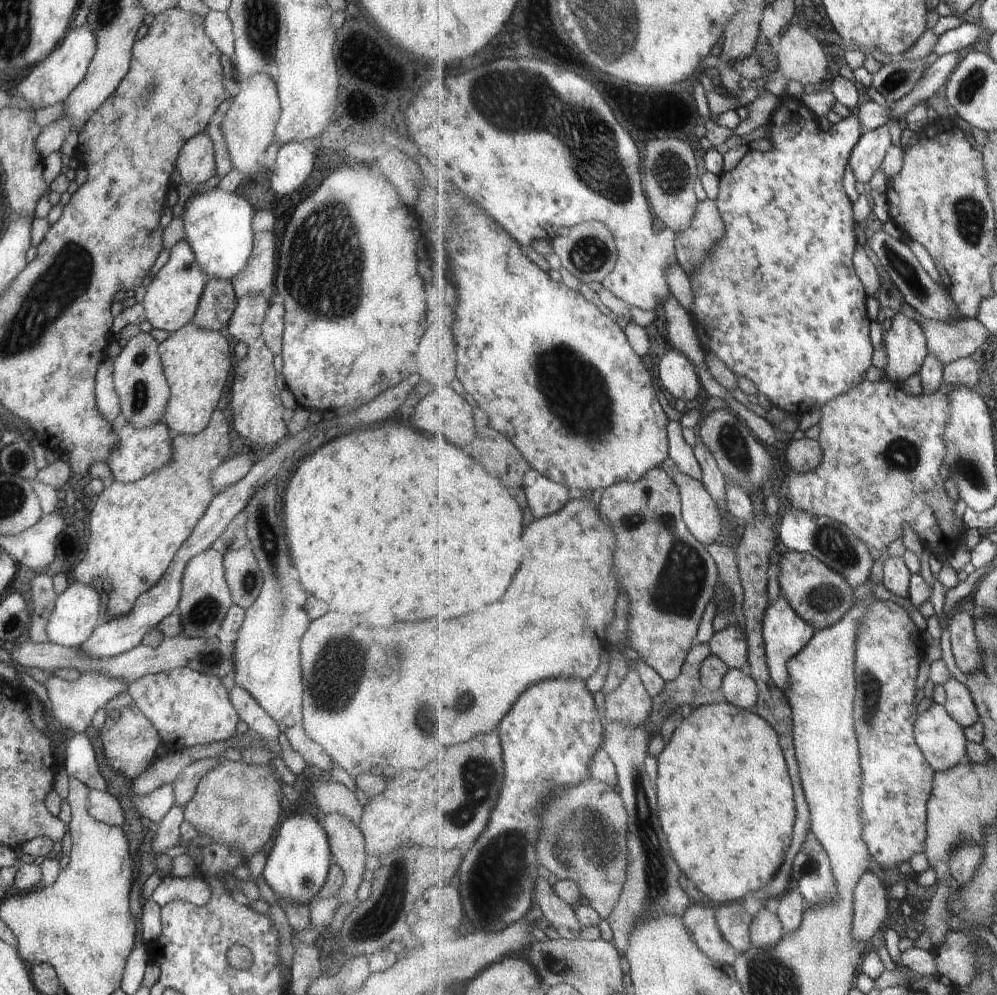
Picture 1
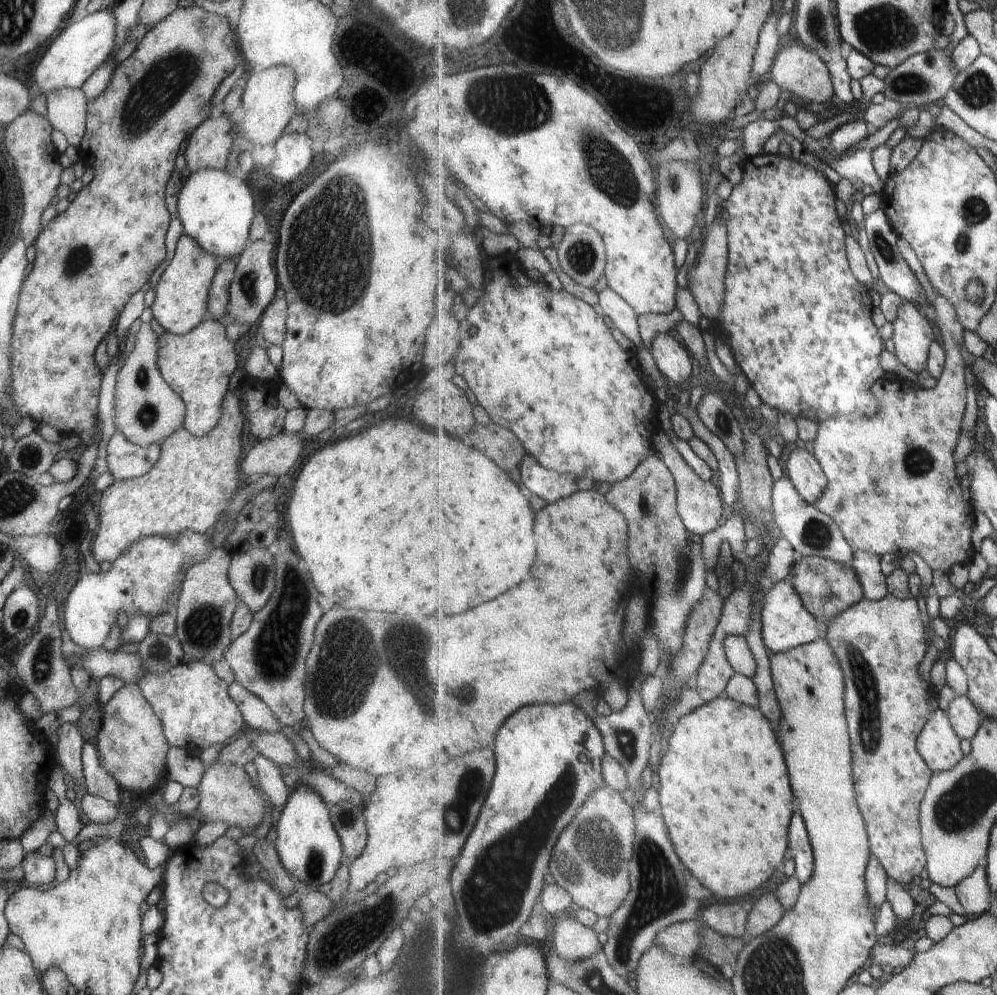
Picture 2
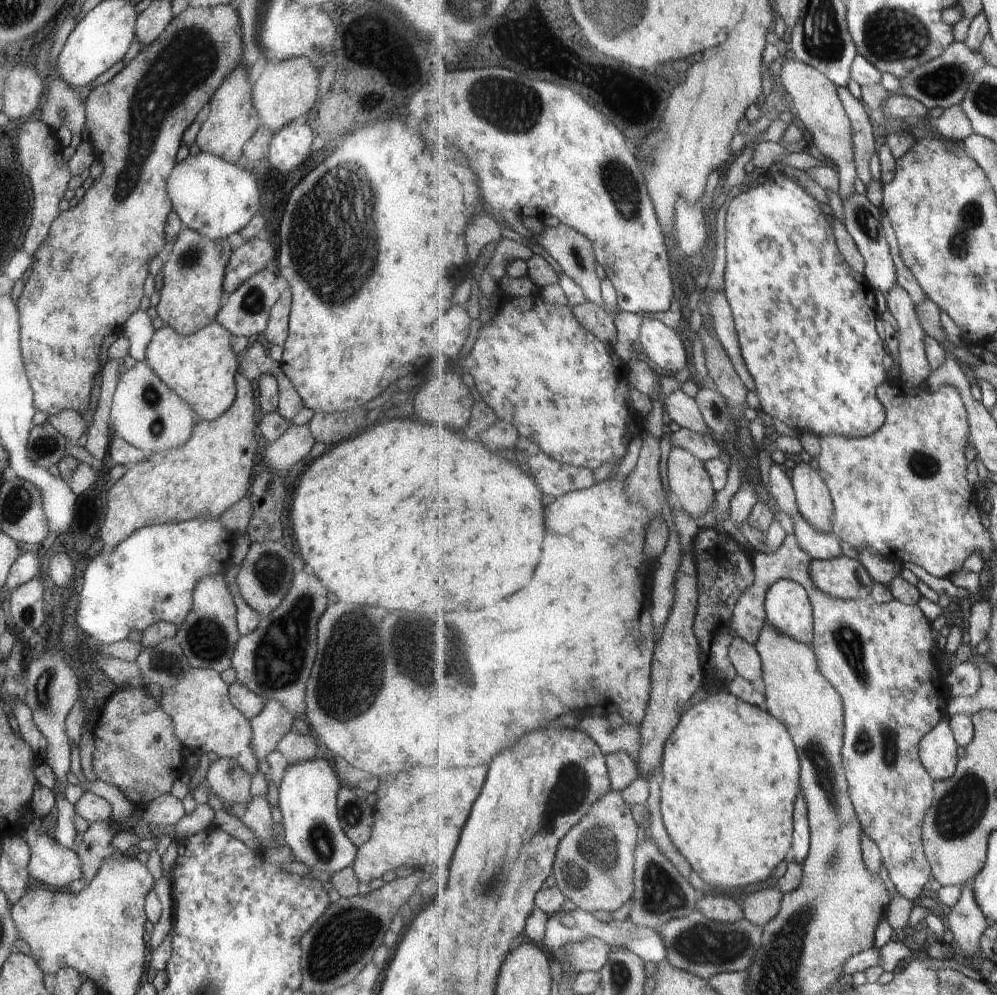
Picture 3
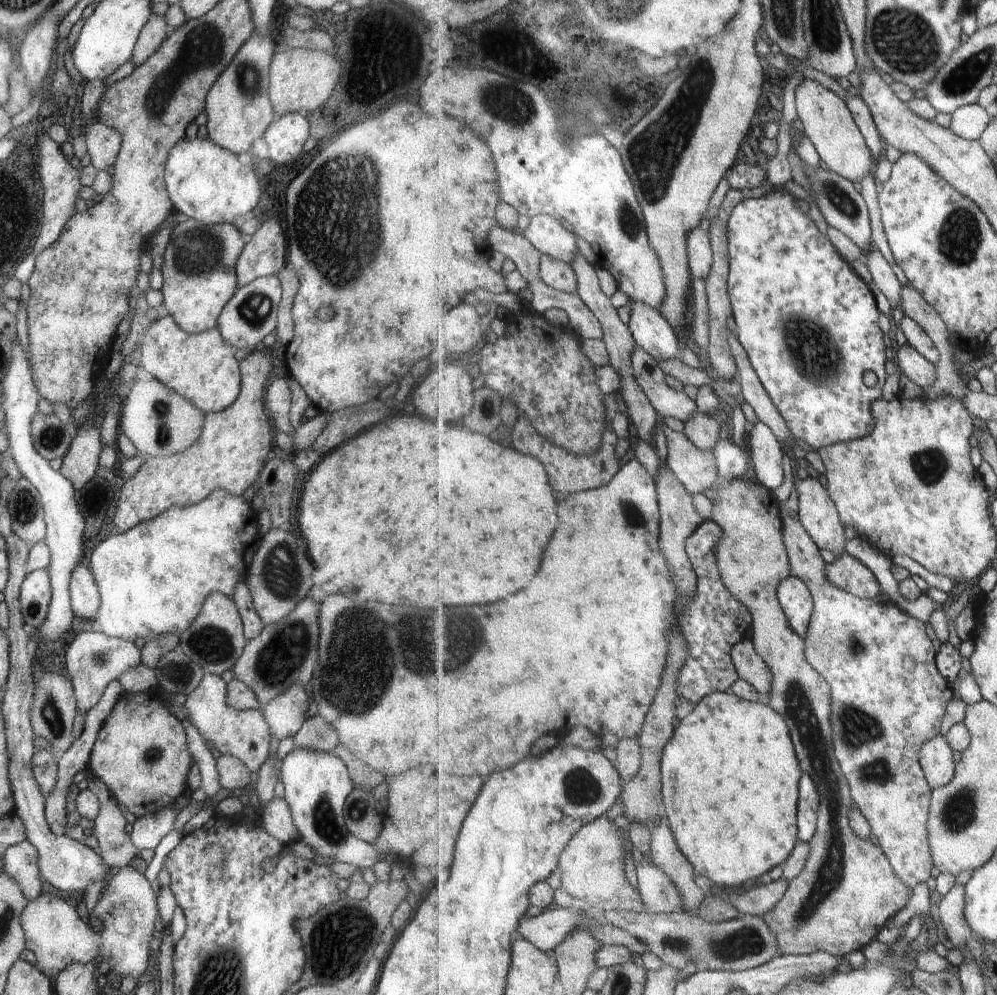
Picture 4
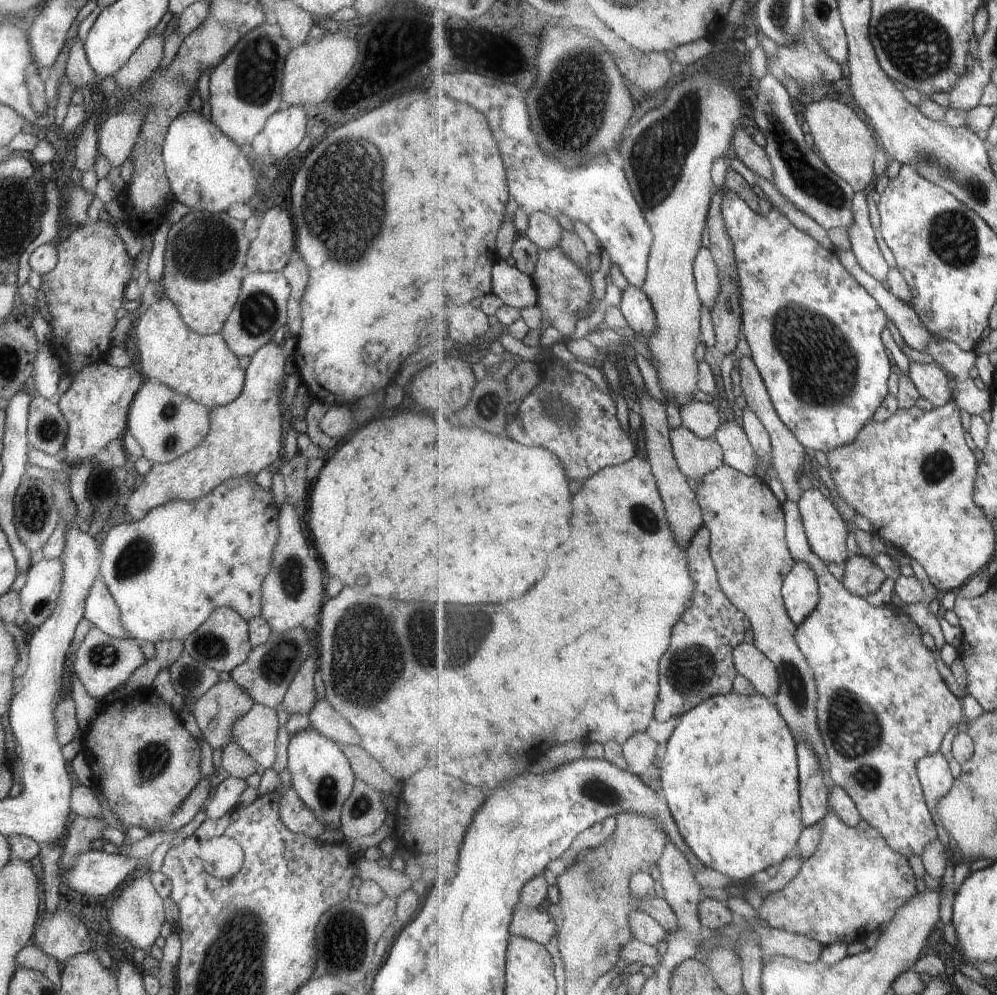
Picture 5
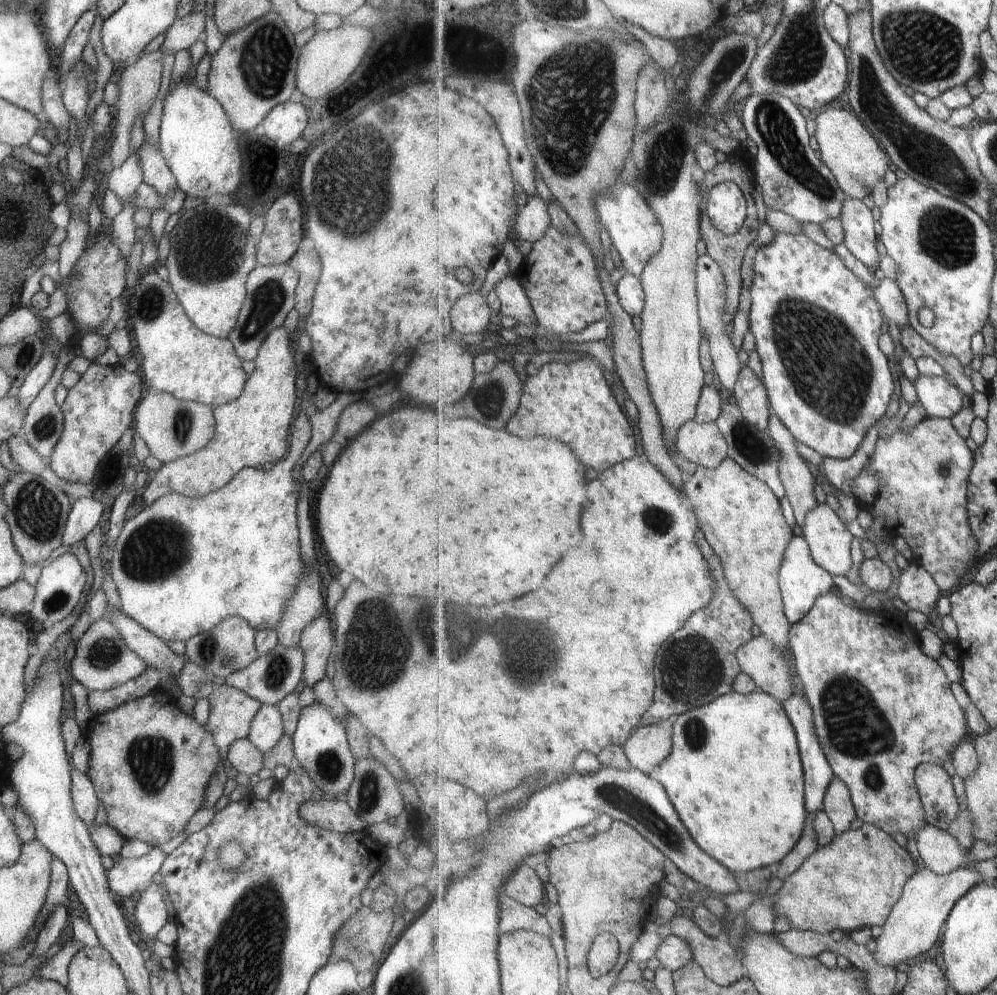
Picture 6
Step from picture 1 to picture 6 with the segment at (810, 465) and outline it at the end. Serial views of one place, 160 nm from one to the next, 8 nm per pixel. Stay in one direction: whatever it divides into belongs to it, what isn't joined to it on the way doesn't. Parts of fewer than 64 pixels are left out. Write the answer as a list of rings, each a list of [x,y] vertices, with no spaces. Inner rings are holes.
[[[826,502],[806,514],[803,536],[809,543],[813,558],[819,566],[825,567],[833,576],[844,576],[851,570],[851,544],[854,534],[846,527],[842,518]]]

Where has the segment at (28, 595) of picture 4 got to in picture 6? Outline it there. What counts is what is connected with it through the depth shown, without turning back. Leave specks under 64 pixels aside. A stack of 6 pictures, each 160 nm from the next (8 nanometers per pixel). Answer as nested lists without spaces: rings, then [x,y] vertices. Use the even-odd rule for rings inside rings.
[[[71,551],[51,559],[42,567],[39,577],[32,586],[34,593],[31,602],[33,607],[28,610],[30,616],[44,624],[45,627],[63,620],[76,606],[77,600],[79,600],[79,594],[83,592],[83,588],[87,584],[85,578],[87,576],[81,564],[79,564],[77,558]]]

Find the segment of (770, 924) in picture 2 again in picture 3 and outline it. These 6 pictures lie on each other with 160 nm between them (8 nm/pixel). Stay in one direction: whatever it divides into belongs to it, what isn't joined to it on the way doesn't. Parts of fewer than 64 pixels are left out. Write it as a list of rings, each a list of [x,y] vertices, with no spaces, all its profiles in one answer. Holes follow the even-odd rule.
[[[779,886],[748,894],[742,908],[746,919],[764,927],[779,914],[783,897],[784,894]]]

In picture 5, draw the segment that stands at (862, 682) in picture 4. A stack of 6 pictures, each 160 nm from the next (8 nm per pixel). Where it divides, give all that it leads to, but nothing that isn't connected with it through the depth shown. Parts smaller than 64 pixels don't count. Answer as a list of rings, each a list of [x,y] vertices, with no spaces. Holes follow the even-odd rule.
[[[787,500],[783,504],[785,516],[786,516],[786,539],[788,547],[792,551],[792,555],[797,561],[806,562],[818,576],[818,582],[820,583],[820,604],[813,611],[813,614],[809,615],[809,618],[798,626],[796,632],[796,641],[800,646],[800,649],[804,651],[805,656],[808,658],[808,663],[812,666],[813,674],[816,676],[817,688],[820,694],[820,700],[818,702],[818,718],[820,733],[823,736],[824,745],[828,750],[828,759],[830,760],[830,774],[834,782],[843,787],[849,796],[855,801],[857,808],[859,809],[862,818],[869,824],[871,830],[875,833],[884,835],[887,842],[896,850],[902,857],[905,857],[909,862],[911,857],[921,857],[927,849],[929,844],[937,839],[943,839],[943,834],[937,830],[935,818],[932,815],[933,811],[928,806],[927,798],[924,793],[924,787],[921,784],[920,778],[918,777],[918,762],[921,759],[936,755],[939,753],[939,748],[943,744],[947,733],[956,726],[961,724],[964,716],[964,706],[962,700],[957,698],[945,682],[945,679],[941,676],[939,670],[937,670],[937,660],[935,660],[935,654],[929,647],[923,644],[923,631],[921,627],[900,607],[891,606],[891,604],[885,604],[880,607],[875,607],[869,604],[863,597],[853,594],[843,582],[839,582],[831,572],[827,569],[827,563],[812,549],[809,544],[808,534],[804,525],[804,520],[800,511],[800,506],[793,501]]]

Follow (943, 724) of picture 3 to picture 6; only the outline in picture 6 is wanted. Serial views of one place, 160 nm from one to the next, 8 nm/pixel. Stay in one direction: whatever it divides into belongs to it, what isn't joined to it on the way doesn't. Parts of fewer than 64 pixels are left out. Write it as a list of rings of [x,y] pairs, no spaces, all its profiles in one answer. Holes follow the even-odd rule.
[[[925,763],[917,767],[916,786],[928,824],[947,831],[960,812],[952,776],[943,770],[941,764]]]

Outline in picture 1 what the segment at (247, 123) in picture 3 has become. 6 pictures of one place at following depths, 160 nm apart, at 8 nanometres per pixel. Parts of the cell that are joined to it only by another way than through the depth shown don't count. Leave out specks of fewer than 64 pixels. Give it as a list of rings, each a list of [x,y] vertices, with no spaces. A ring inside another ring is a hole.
[[[197,133],[189,137],[179,149],[175,168],[181,178],[180,183],[187,182],[193,188],[215,176],[213,147],[209,135]]]

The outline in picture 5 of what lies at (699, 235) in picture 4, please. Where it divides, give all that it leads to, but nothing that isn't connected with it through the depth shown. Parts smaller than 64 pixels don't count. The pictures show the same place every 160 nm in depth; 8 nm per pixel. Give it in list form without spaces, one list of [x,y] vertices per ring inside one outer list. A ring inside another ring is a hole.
[[[703,247],[696,256],[694,262],[694,275],[701,302],[712,312],[720,296],[721,279],[718,274],[718,266],[709,248]]]

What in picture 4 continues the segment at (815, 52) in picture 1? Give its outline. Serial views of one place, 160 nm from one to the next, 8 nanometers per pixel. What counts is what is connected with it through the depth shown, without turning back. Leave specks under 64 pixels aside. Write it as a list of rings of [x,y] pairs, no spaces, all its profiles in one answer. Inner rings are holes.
[[[804,78],[796,91],[796,110],[803,124],[803,132],[820,156],[822,165],[850,182],[862,183],[874,170],[875,164],[865,136],[857,126],[848,104],[830,89],[809,78]]]

